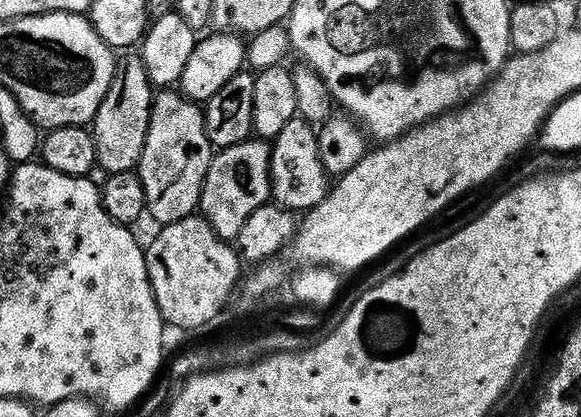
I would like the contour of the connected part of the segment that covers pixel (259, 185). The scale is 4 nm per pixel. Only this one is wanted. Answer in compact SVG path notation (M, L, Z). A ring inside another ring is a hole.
M251 139L215 152L202 188L200 213L222 240L237 242L248 215L271 200L270 150L265 140Z

